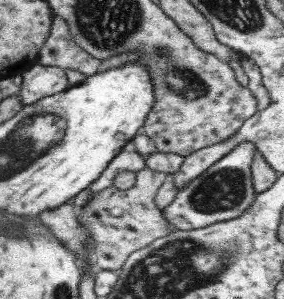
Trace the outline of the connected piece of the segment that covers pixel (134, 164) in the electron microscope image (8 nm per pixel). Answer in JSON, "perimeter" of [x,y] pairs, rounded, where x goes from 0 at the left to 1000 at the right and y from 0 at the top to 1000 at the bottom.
{"perimeter":[[[430,505],[408,532],[387,545],[387,555],[373,562],[366,582],[320,615],[310,629],[327,642],[320,662],[289,689],[282,706],[292,706],[296,692],[313,686],[313,676],[349,649],[359,629],[373,629],[398,619],[398,602],[412,592],[415,579],[437,572],[486,575],[507,569],[518,559],[518,532],[511,532],[489,508],[447,508]]]}

